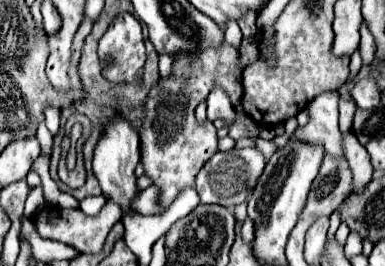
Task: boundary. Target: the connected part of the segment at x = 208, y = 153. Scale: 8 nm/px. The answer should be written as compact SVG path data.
M223 44L219 50L205 50L201 56L179 54L173 62L173 76L159 80L159 84L151 88L141 130L141 162L145 174L161 190L161 210L165 210L183 188L193 186L197 170L217 152L217 130L209 122L199 124L195 120L195 108L215 86L221 86L229 94L233 106L240 104L243 86L237 58L237 50L229 44Z

